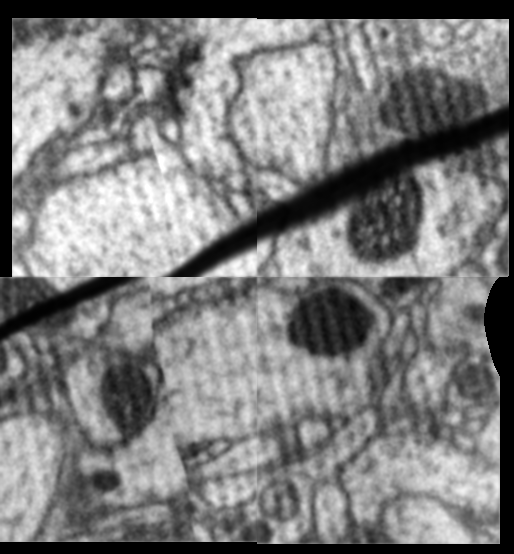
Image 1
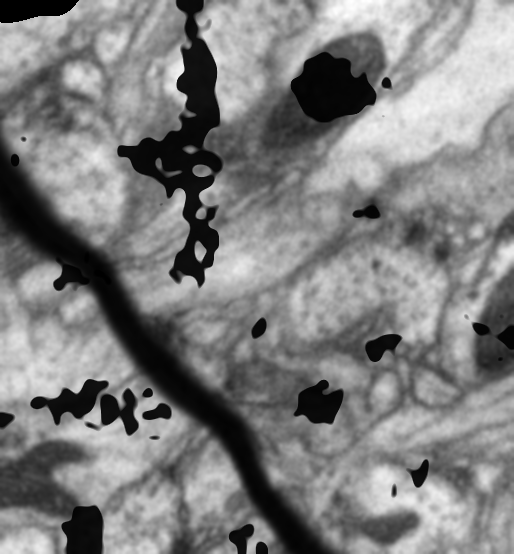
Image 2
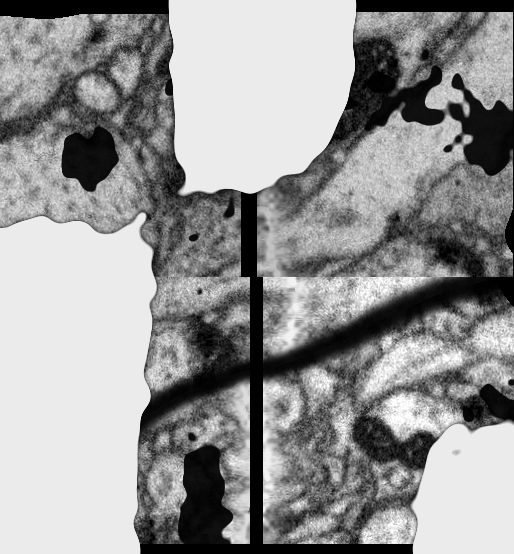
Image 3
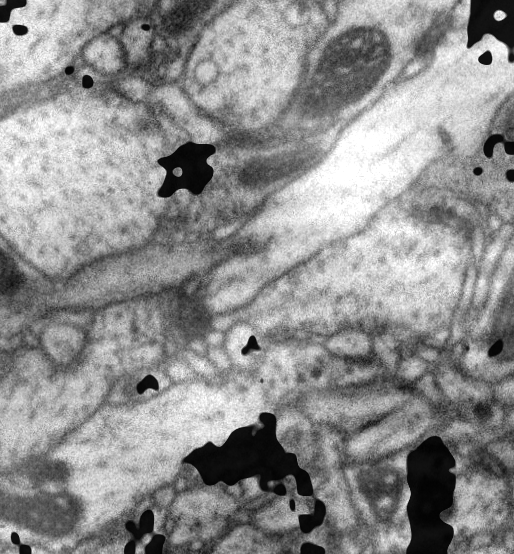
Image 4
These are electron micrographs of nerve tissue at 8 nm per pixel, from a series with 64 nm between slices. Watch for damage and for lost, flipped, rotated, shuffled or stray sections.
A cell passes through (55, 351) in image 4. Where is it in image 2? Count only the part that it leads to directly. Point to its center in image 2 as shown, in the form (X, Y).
(79, 304)

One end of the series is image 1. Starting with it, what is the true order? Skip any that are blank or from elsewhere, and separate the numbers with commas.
1, 4, 3, 2

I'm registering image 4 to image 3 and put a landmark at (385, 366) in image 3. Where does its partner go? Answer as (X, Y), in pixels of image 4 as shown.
(396, 421)

